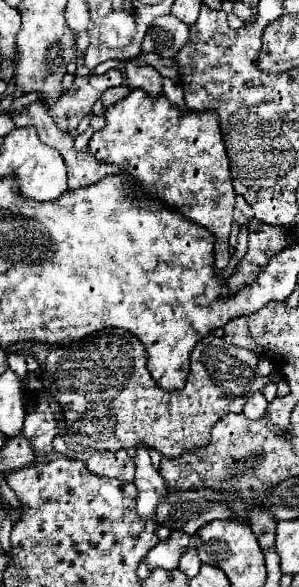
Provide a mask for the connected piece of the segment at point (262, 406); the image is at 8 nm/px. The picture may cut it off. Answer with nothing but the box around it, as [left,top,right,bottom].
[244,392,268,420]

